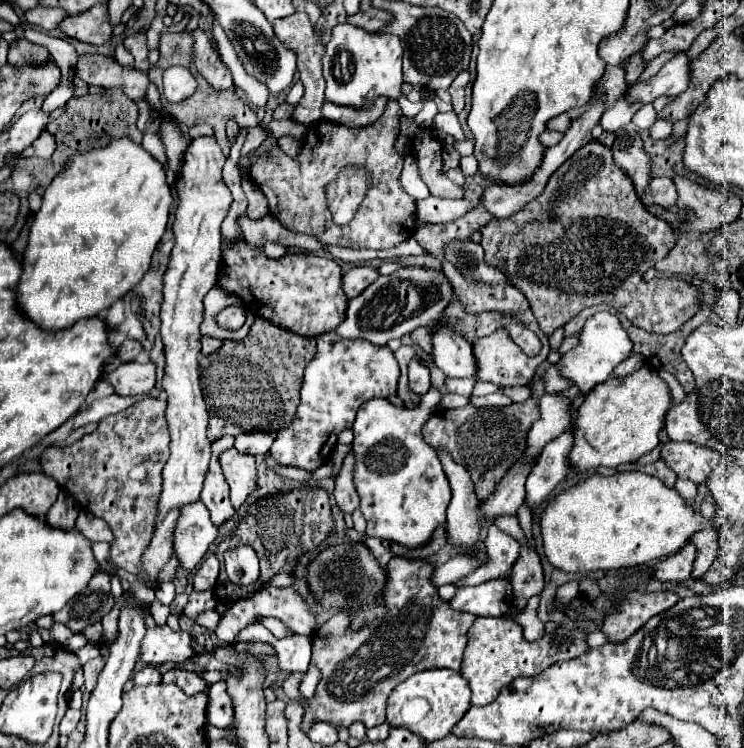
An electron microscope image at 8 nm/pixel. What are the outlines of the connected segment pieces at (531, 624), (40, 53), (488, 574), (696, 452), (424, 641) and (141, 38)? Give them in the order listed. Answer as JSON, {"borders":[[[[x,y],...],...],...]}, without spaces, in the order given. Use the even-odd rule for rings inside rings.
{"borders":[[[[540,595],[533,596],[529,600],[526,610],[522,614],[520,612],[516,614],[516,620],[524,626],[524,636],[528,640],[538,640],[542,636],[544,624],[537,616],[538,602],[540,602]]],[[[18,40],[14,44],[10,44],[10,54],[8,54],[8,64],[14,68],[22,68],[22,66],[34,66],[34,64],[44,64],[48,62],[48,50],[44,46],[32,44],[30,40]]],[[[492,524],[488,528],[486,548],[488,548],[488,554],[490,554],[490,562],[482,568],[476,568],[466,578],[454,582],[456,588],[476,586],[476,584],[486,582],[486,580],[506,578],[510,574],[512,564],[514,564],[514,560],[518,558],[518,552],[520,552],[520,544],[512,536],[508,536],[506,532],[498,530],[498,526]]],[[[666,442],[662,446],[662,460],[676,472],[676,476],[700,484],[720,462],[720,454],[692,442]]],[[[392,558],[388,562],[388,582],[386,582],[386,614],[376,618],[374,622],[362,626],[360,630],[352,628],[350,614],[338,612],[334,618],[330,618],[326,624],[322,624],[316,634],[312,636],[312,664],[318,664],[322,670],[322,680],[318,684],[316,696],[306,702],[300,698],[298,684],[304,674],[290,674],[284,680],[284,692],[290,698],[296,698],[304,708],[306,716],[302,722],[302,730],[306,732],[310,728],[312,720],[326,720],[332,726],[350,726],[352,722],[360,720],[366,724],[366,728],[378,726],[386,720],[386,700],[390,692],[404,682],[408,676],[430,670],[430,668],[450,668],[450,670],[460,670],[462,654],[466,648],[466,632],[474,624],[476,616],[474,614],[464,614],[464,612],[454,612],[448,602],[438,598],[436,586],[432,586],[432,570],[434,566],[428,566],[426,562],[412,562],[406,558]]],[[[144,32],[130,34],[128,38],[124,38],[124,46],[132,52],[132,56],[136,56],[136,70],[140,70],[140,72],[148,72],[148,70],[150,70],[150,64],[148,64],[146,34],[144,34]]]]}

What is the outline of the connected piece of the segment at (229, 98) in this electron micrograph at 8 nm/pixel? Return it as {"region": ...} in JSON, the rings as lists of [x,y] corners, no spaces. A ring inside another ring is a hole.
{"region":[[[194,74],[194,78],[198,82],[194,96],[182,100],[182,122],[184,124],[208,122],[214,128],[216,140],[220,142],[224,152],[228,152],[228,142],[226,142],[228,120],[236,120],[240,128],[252,128],[252,126],[262,128],[256,114],[234,94],[234,88],[214,90],[208,86],[208,82],[200,74]]]}

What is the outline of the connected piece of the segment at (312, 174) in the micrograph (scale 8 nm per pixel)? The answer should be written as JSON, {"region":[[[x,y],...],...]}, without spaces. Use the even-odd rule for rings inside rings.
{"region":[[[390,100],[386,112],[366,128],[348,128],[336,122],[320,120],[306,132],[306,140],[298,158],[286,156],[276,144],[274,136],[268,136],[258,148],[258,158],[252,166],[252,180],[268,198],[270,214],[288,230],[316,236],[324,244],[336,244],[344,248],[370,248],[388,250],[416,232],[416,198],[406,194],[400,184],[404,158],[394,150],[400,132],[402,108],[396,100]],[[266,152],[272,156],[266,158]],[[346,166],[362,166],[374,176],[370,190],[358,206],[358,212],[350,224],[338,226],[326,204],[326,186],[334,182],[338,172]]]}

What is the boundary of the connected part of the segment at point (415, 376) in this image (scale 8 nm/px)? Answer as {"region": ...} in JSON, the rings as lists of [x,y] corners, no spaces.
{"region":[[[418,354],[410,360],[408,378],[410,378],[410,390],[412,392],[416,392],[418,396],[424,396],[428,392],[428,388],[430,388],[430,370]]]}

